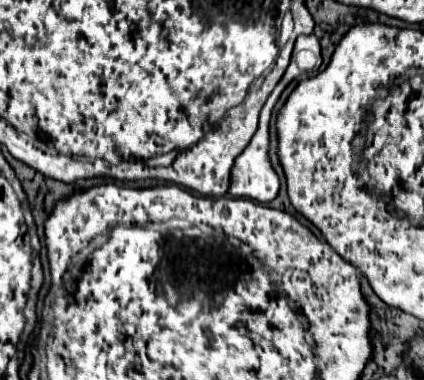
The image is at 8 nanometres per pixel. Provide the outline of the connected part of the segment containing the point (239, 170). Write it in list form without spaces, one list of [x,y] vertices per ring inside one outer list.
[[[272,100],[262,108],[260,112],[260,124],[258,124],[258,130],[252,138],[252,142],[248,144],[246,152],[242,152],[238,158],[236,158],[236,164],[232,168],[232,186],[230,186],[230,194],[236,196],[236,198],[252,198],[256,202],[270,202],[276,198],[278,190],[280,190],[280,180],[278,180],[278,174],[274,172],[272,164],[270,164],[270,158],[268,158],[268,148],[270,148],[270,134],[268,134],[268,124],[270,124],[270,116],[272,116]]]

